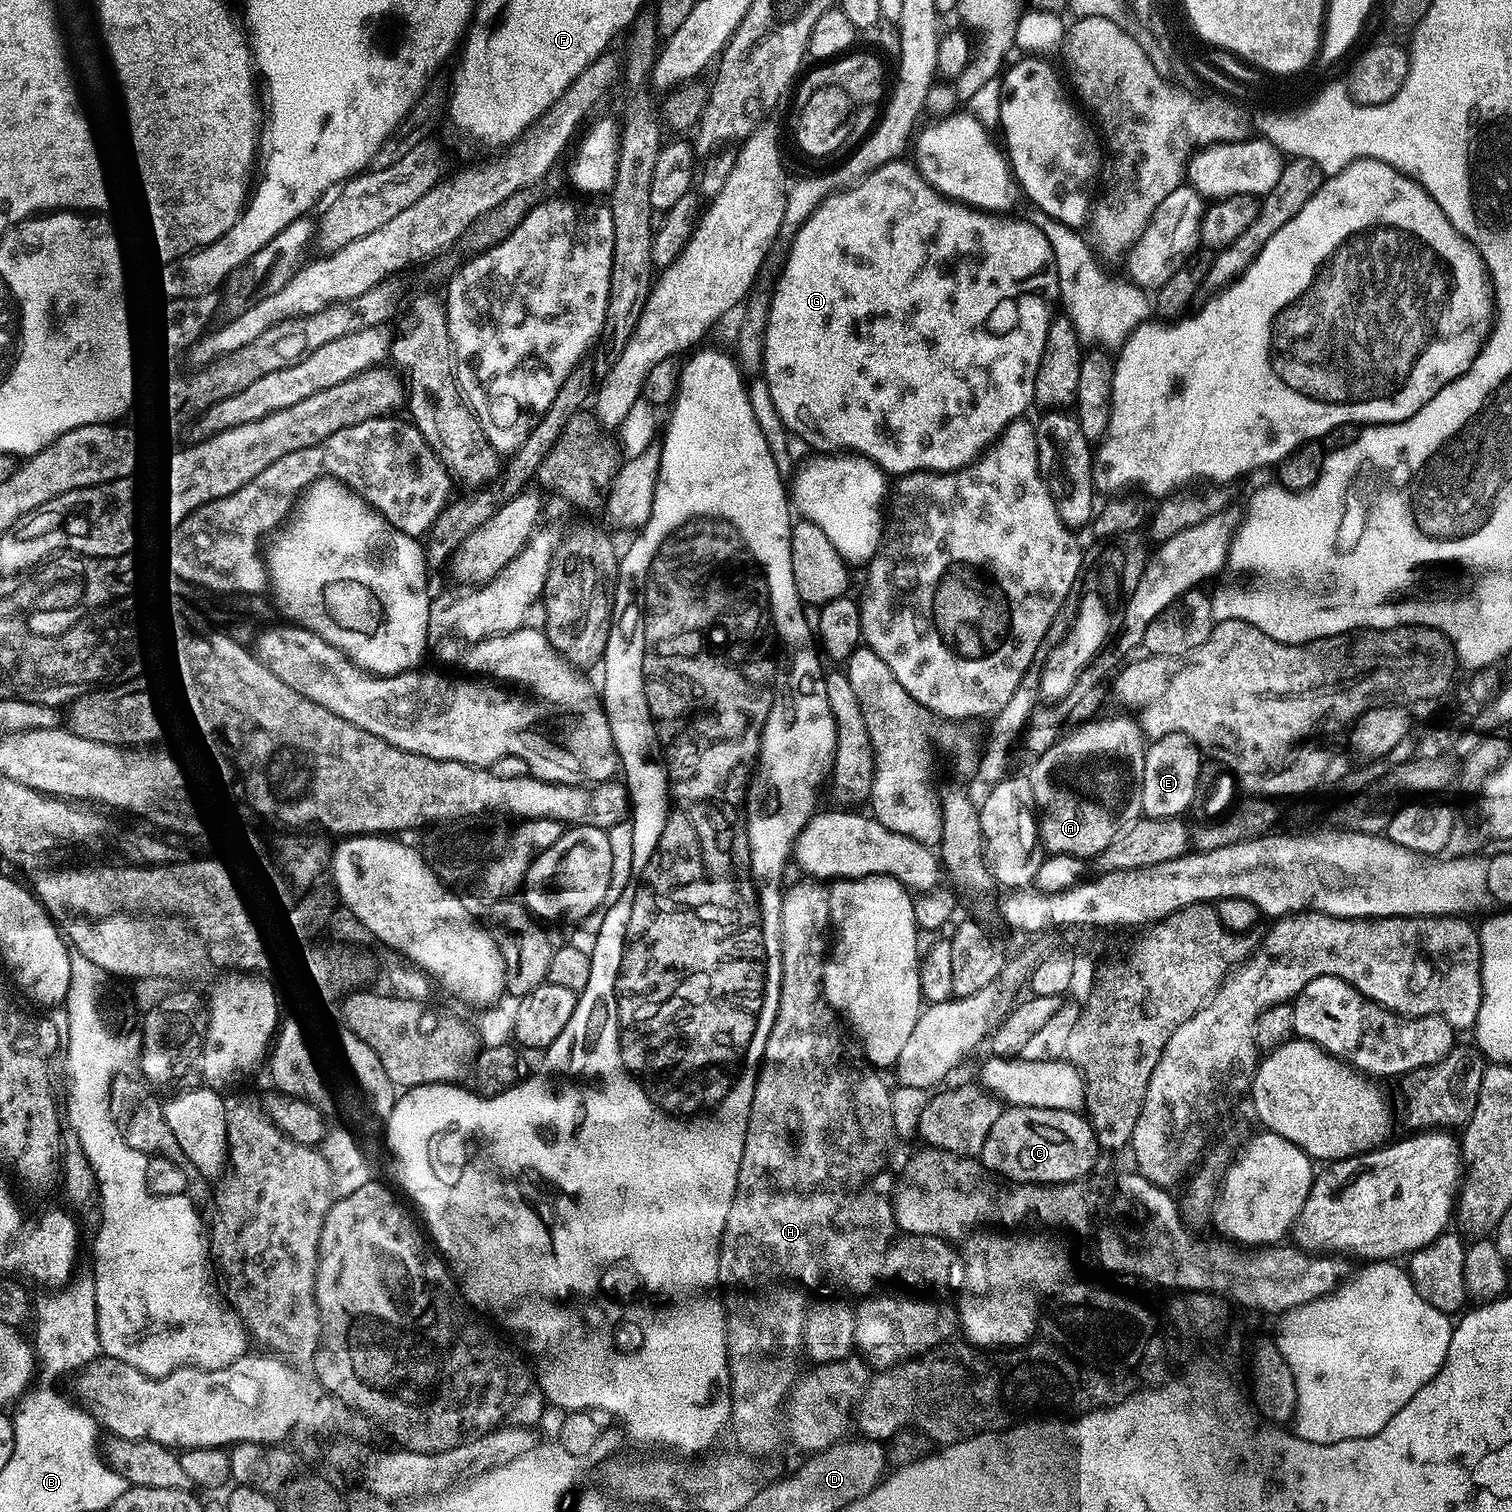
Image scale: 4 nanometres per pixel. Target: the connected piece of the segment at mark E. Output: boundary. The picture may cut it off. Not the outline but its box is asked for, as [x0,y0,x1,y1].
[1144,732,1204,818]

